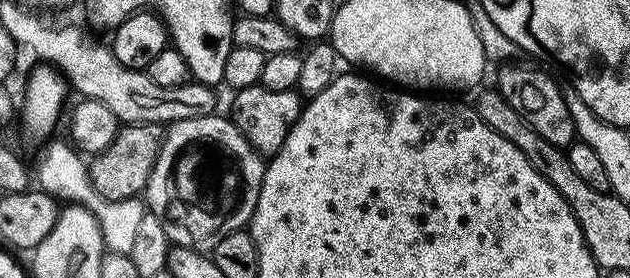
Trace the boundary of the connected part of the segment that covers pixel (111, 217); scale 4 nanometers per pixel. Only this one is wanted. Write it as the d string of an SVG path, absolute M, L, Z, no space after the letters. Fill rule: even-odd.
M53 140L48 143L45 150L45 159L41 162L41 178L39 174L39 186L44 193L56 198L58 203L81 206L89 210L95 216L99 228L103 232L105 249L111 254L132 255L135 248L135 240L139 228L147 213L147 206L141 198L131 200L107 200L95 192L95 184L89 175L90 163L84 157L69 158L75 154L74 147L68 141L57 142ZM61 158L65 158L61 162Z

